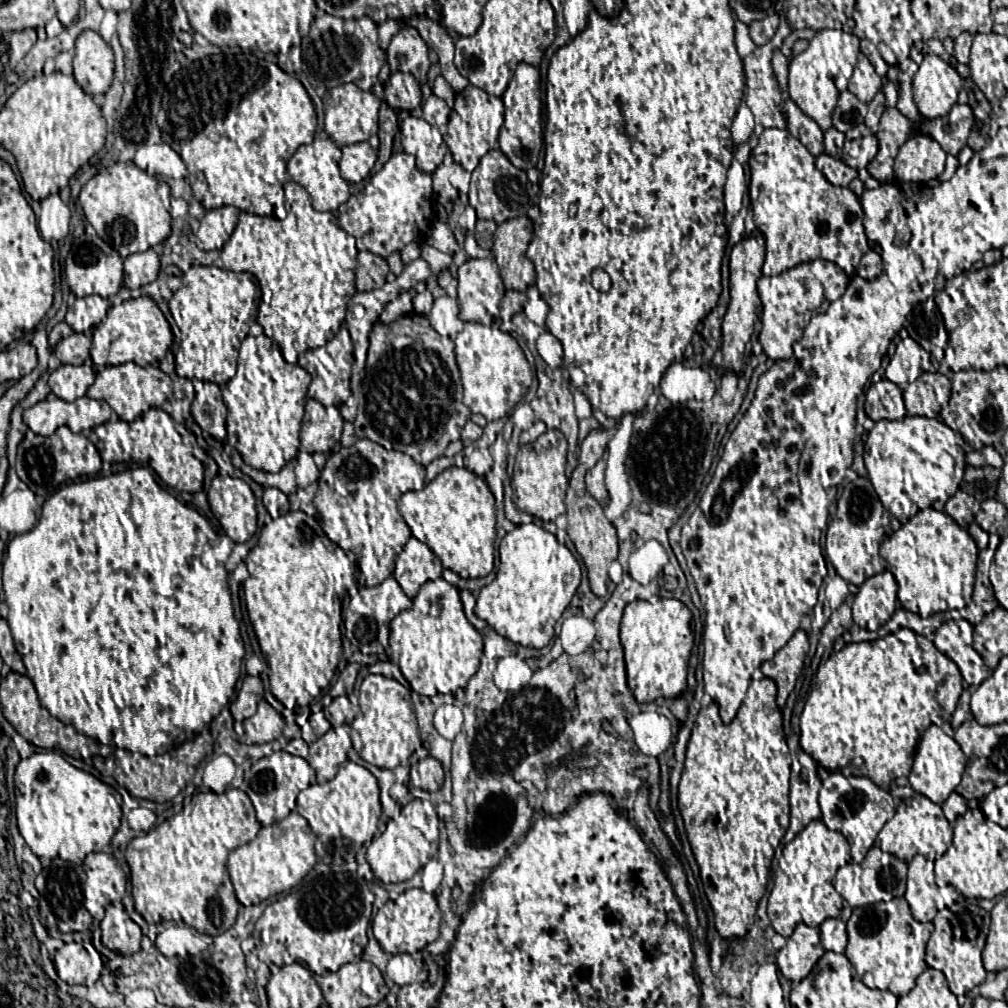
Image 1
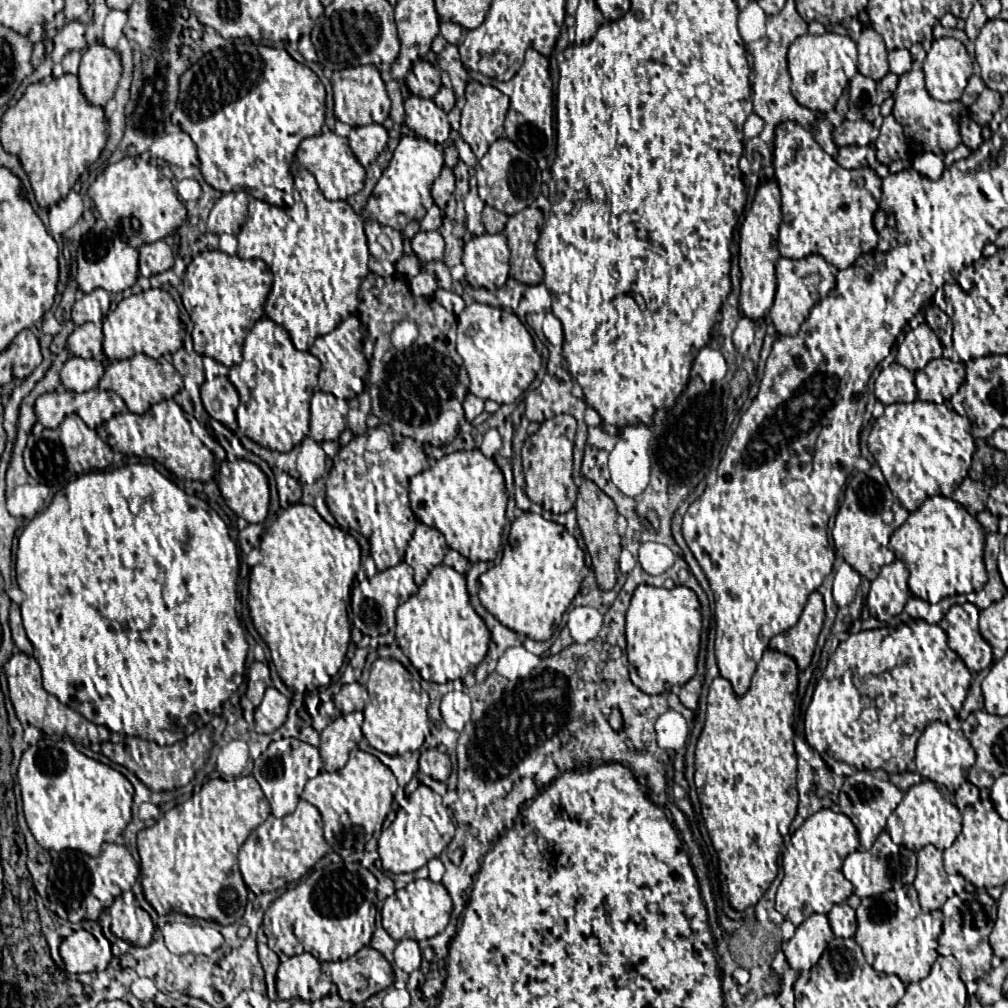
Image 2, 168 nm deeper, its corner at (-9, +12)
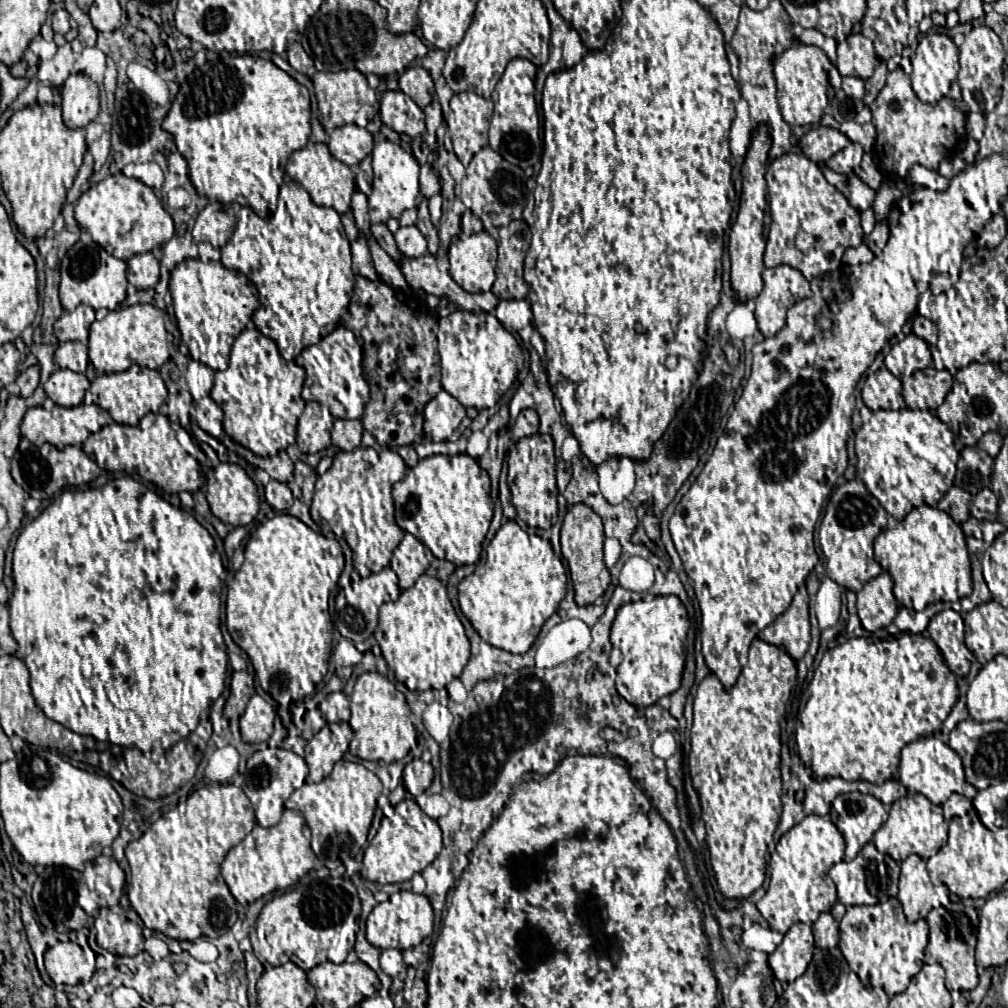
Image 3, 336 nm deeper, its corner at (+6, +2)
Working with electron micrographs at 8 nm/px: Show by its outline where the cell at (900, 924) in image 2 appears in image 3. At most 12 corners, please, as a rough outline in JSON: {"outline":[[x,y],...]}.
{"outline":[[847,907],[839,947],[889,997],[923,967],[927,923],[901,909]]}

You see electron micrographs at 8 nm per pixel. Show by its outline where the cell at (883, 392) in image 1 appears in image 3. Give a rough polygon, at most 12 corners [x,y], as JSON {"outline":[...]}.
{"outline":[[887,367],[861,389],[871,409],[903,409],[901,381]]}

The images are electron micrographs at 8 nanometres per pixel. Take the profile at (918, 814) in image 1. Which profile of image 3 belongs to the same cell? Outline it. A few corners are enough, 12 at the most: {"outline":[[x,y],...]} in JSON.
{"outline":[[925,795],[895,801],[873,835],[877,851],[927,861],[948,821]]}

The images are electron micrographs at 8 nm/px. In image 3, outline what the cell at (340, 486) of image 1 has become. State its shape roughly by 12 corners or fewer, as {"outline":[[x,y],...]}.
{"outline":[[391,449],[337,453],[311,517],[344,535],[361,577],[387,567],[403,537]]}

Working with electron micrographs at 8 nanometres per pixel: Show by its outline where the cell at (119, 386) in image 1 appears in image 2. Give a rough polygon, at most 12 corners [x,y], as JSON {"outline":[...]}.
{"outline":[[138,353],[114,361],[98,389],[128,411],[172,399],[182,377],[168,359]]}

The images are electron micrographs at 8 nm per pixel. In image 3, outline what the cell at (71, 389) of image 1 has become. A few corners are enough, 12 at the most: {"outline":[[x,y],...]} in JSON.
{"outline":[[57,369],[45,383],[47,397],[77,407],[89,389],[85,375]]}

